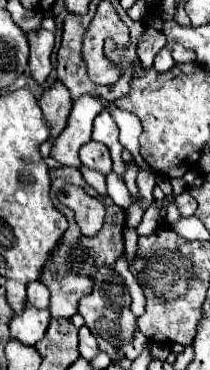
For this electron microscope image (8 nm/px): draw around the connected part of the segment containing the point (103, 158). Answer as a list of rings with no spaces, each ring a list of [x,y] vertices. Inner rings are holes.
[[[95,140],[87,142],[87,144],[79,150],[79,158],[81,158],[83,166],[87,166],[87,168],[91,168],[91,170],[97,170],[97,172],[101,172],[101,174],[105,174],[105,176],[111,172],[111,166],[113,166],[111,156],[109,156],[107,146],[101,144],[101,142],[95,142]]]

